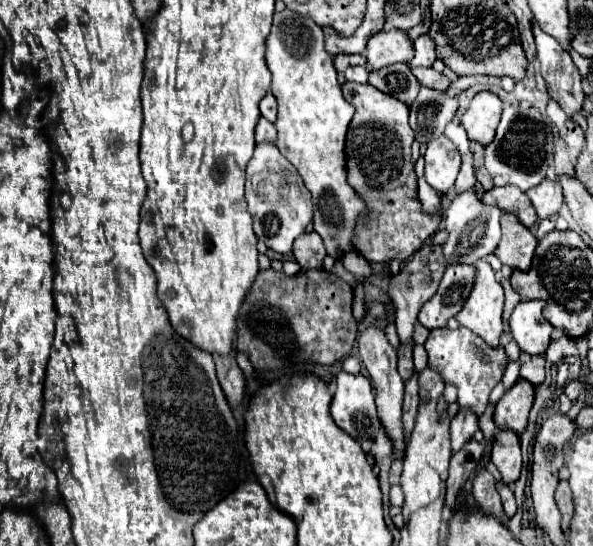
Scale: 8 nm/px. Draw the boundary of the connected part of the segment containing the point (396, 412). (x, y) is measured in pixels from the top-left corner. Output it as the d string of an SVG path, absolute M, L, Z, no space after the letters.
M370 325L360 333L360 359L364 367L368 369L372 383L374 383L374 395L376 395L376 407L378 407L378 419L392 441L396 453L400 459L406 455L406 435L402 429L402 397L404 397L404 381L400 379L396 371L396 349L388 343L384 329L380 325Z

